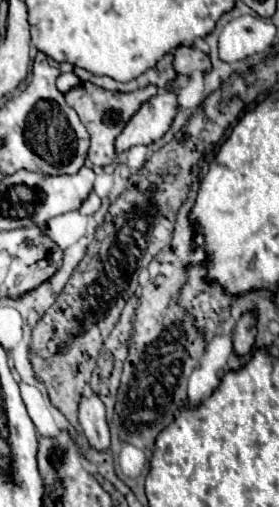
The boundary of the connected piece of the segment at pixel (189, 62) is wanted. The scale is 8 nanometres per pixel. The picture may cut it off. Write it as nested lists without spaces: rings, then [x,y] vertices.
[[[181,45],[175,49],[173,53],[173,69],[177,73],[183,73],[183,75],[189,75],[191,71],[199,69],[199,71],[207,71],[211,67],[211,61],[209,57],[199,51],[197,47],[187,47],[187,45]]]

